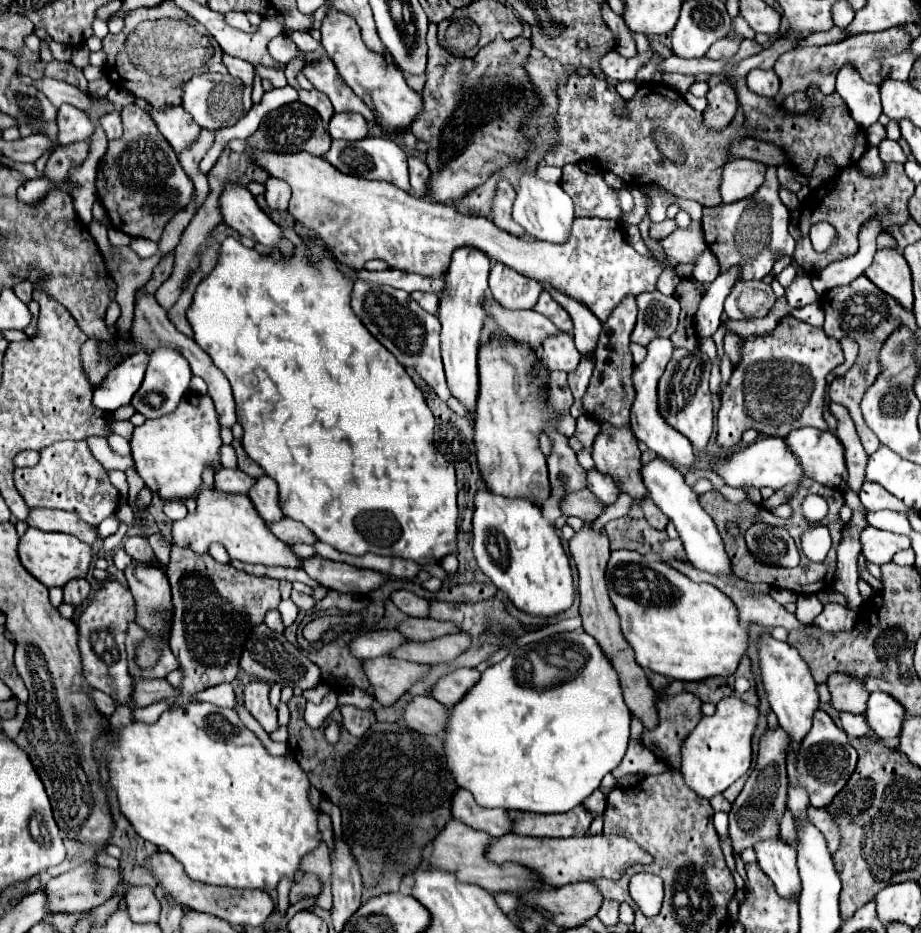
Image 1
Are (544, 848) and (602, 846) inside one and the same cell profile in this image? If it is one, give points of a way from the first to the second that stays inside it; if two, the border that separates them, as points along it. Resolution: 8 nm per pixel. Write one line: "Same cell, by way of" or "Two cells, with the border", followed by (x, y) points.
Same cell, by way of (564, 867)

